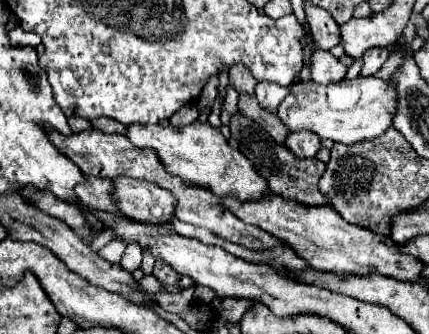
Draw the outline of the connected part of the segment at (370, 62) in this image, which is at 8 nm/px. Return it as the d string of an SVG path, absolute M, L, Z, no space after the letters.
M372 47L372 49L368 49L366 53L364 53L364 67L362 67L362 73L360 75L364 75L364 77L368 77L368 75L374 75L380 67L382 67L382 63L388 59L388 55L390 55L390 47Z

